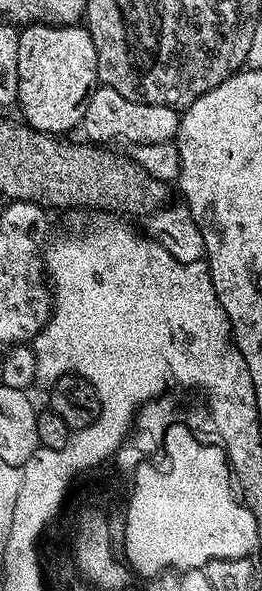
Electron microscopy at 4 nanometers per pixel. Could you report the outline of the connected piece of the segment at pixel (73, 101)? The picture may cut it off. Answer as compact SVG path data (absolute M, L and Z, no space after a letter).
M25 25L18 40L19 117L43 134L67 135L67 130L83 123L88 97L98 85L97 72L98 52L94 52L94 40L83 25Z

